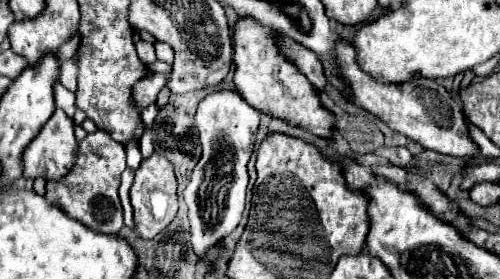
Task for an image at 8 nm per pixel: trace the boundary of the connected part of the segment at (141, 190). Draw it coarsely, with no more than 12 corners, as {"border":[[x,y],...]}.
{"border":[[154,153],[134,175],[136,231],[154,239],[178,213],[174,165]]}

